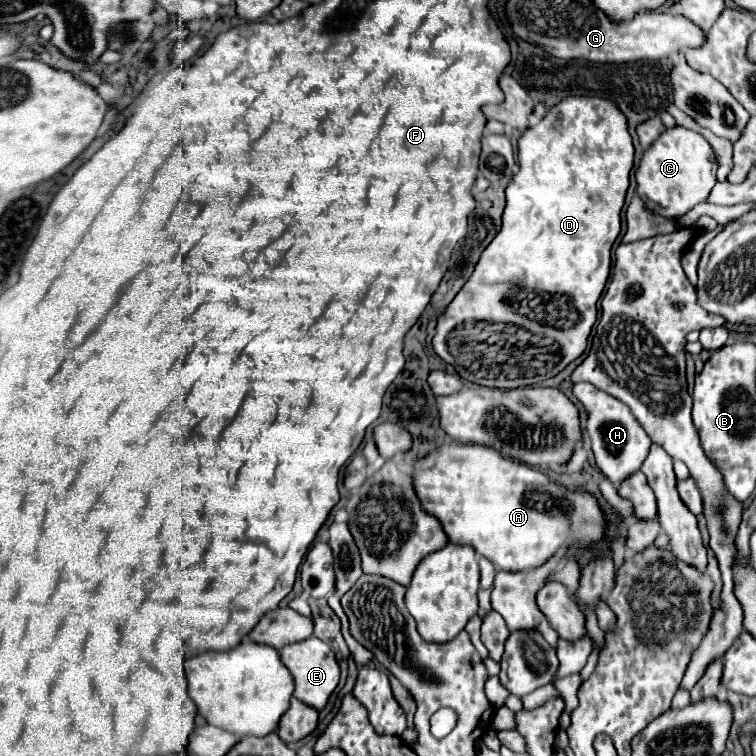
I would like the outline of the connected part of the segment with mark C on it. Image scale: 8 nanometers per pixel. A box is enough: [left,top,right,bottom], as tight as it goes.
[635,126,717,220]

